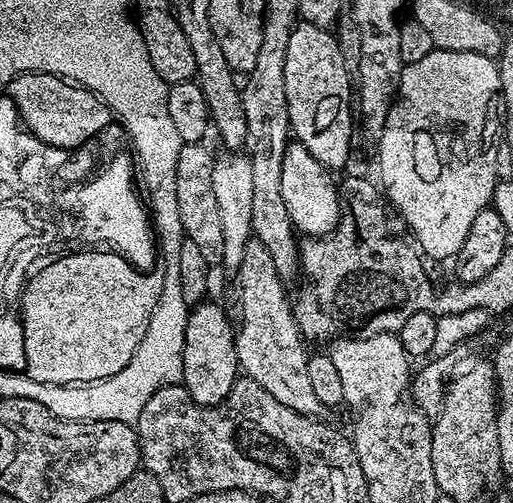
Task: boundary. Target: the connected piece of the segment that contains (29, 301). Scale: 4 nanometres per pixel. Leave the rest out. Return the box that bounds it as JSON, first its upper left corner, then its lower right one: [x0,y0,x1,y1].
[18,248,164,384]

